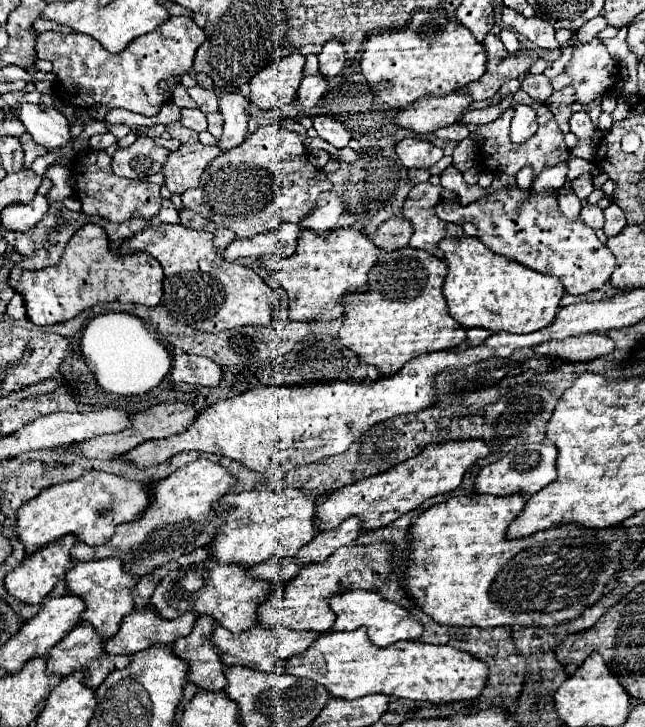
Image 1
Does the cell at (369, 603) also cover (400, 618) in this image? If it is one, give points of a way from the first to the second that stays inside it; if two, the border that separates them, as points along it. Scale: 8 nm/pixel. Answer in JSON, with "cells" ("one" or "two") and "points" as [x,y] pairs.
{"cells":"one","points":[[395,619]]}

